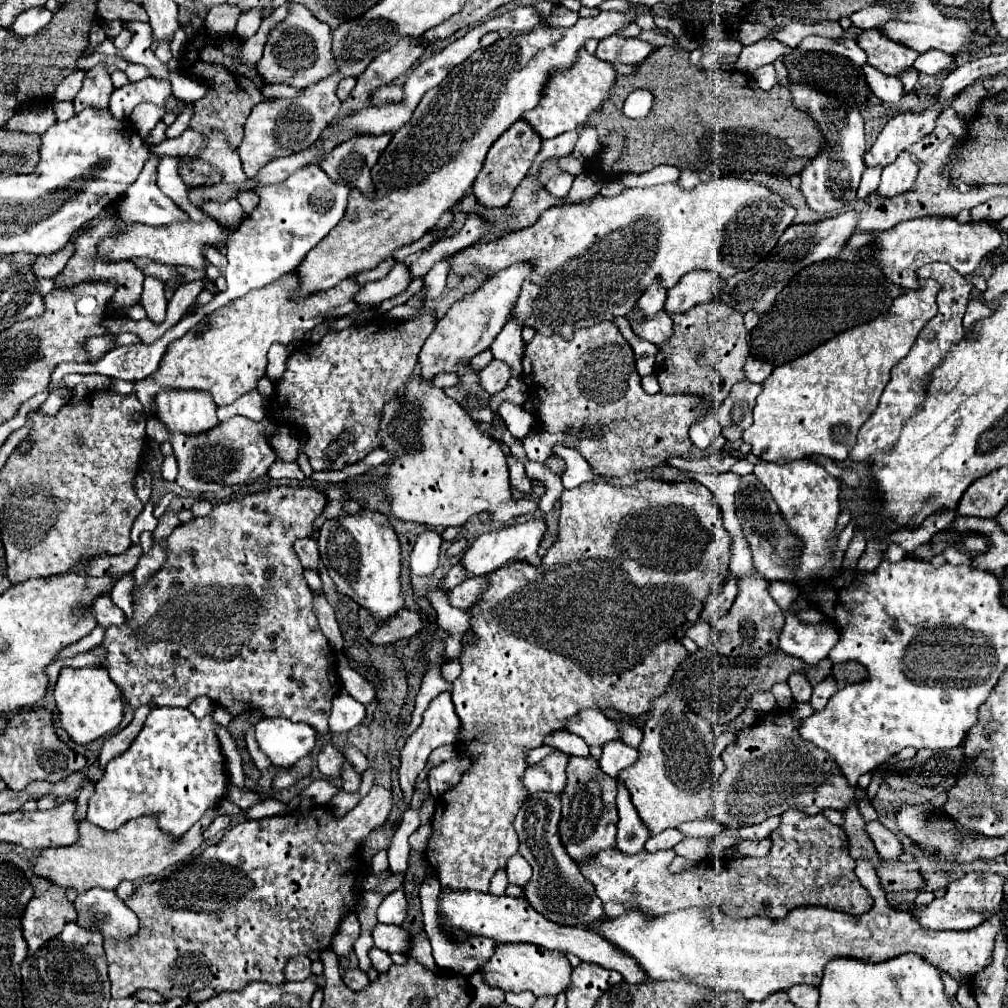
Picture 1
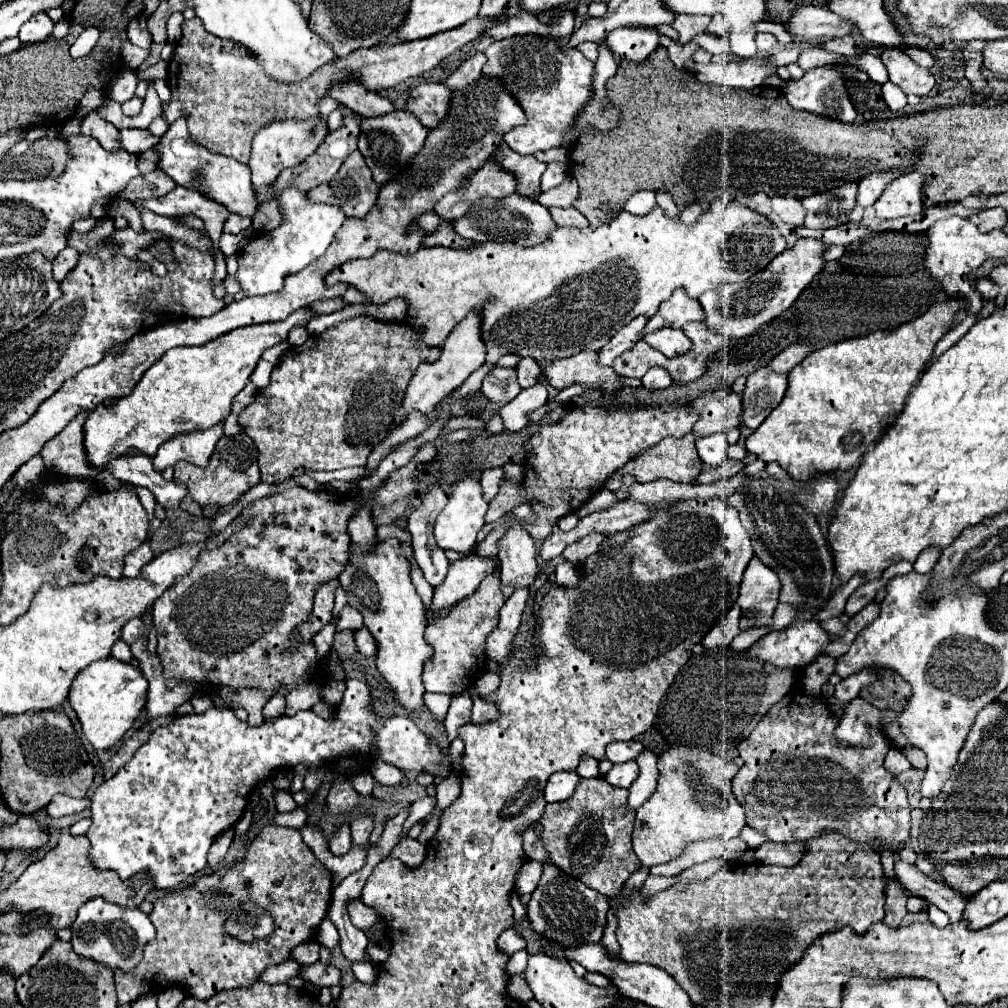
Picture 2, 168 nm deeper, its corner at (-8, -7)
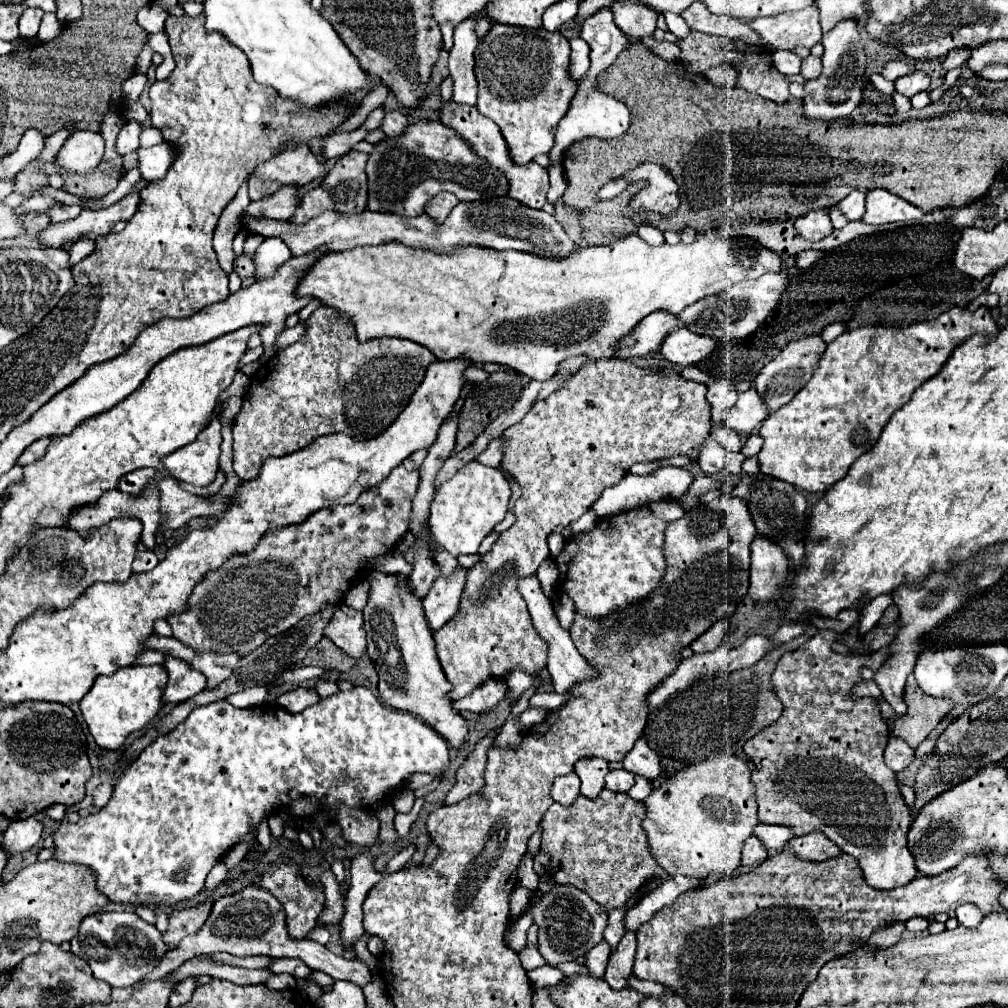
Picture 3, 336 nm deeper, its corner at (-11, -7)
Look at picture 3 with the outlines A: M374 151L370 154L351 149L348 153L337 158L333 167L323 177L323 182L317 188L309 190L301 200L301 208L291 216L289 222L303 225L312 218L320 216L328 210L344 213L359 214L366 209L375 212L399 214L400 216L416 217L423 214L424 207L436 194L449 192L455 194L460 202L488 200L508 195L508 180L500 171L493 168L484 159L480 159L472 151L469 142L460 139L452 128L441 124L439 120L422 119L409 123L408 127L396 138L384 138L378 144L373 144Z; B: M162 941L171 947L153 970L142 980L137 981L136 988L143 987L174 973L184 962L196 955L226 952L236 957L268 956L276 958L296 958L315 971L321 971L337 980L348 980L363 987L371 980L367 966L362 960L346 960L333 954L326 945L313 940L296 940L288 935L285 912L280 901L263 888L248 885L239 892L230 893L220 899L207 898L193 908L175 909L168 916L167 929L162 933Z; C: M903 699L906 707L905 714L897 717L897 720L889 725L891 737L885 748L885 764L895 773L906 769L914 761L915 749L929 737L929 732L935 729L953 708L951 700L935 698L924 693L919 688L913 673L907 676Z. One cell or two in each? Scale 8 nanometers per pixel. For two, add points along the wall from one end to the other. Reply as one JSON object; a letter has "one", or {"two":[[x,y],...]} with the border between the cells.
{"A":{"two":[[369,156],[364,166],[367,184],[367,208]]},"B":{"two":[[214,900],[201,928],[196,933],[187,935],[172,948]]},"C":{"two":[[891,736],[901,737],[914,749]]}}

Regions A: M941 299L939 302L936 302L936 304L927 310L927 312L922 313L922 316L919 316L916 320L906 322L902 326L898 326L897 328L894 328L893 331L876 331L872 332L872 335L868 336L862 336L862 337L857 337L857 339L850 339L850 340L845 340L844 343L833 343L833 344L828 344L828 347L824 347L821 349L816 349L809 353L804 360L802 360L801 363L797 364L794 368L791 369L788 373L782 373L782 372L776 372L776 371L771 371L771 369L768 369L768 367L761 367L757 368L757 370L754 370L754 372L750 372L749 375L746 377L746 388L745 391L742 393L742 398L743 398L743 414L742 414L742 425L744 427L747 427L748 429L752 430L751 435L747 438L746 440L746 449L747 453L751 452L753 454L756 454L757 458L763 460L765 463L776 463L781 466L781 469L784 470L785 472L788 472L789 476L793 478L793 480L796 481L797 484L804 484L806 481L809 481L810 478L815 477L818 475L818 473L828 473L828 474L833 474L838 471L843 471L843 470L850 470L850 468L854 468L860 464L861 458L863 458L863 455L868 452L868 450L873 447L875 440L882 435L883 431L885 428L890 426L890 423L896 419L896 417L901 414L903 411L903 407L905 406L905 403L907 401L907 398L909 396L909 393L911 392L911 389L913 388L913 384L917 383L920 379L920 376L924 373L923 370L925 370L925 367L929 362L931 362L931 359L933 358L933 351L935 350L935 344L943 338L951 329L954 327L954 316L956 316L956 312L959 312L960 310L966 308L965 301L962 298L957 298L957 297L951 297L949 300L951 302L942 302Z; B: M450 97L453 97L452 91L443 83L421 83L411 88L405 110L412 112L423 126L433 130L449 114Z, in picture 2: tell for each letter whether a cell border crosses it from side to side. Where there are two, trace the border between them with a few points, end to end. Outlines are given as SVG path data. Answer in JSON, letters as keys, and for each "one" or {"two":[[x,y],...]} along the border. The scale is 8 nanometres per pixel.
{"A":{"two":[[788,373],[787,387],[780,402],[752,431]]},"B":"one"}

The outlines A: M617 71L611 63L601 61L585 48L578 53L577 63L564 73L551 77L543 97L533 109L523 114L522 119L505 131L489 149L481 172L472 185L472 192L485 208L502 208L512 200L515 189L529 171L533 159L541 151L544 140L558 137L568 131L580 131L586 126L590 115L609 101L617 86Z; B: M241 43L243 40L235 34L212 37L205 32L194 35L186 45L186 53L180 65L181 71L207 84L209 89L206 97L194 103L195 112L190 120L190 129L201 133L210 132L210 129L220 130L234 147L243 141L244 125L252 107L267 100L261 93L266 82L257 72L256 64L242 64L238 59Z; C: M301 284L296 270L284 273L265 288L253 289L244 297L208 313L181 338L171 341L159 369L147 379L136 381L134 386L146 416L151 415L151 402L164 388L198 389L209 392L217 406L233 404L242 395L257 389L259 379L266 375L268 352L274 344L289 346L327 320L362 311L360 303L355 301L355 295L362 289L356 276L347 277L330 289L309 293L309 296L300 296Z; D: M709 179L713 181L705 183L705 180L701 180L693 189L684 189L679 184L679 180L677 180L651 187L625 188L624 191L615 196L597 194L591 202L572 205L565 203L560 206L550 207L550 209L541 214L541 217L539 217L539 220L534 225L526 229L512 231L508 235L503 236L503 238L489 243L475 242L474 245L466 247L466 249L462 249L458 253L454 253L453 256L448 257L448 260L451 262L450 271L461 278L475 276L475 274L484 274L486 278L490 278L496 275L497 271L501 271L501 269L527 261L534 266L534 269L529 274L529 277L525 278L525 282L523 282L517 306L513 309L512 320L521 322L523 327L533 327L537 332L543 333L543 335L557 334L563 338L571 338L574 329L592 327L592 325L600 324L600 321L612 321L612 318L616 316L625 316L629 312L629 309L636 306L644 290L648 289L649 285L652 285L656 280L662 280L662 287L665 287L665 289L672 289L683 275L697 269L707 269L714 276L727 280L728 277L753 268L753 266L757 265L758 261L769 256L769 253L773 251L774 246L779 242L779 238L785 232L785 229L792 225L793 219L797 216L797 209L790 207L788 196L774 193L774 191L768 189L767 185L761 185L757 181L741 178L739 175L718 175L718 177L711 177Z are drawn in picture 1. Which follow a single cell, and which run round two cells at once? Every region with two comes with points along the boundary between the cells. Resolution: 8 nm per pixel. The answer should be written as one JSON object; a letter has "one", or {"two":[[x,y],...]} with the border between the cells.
{"A":{"two":[[522,118],[532,128],[544,139]]},"B":"one","C":"one","D":"one"}

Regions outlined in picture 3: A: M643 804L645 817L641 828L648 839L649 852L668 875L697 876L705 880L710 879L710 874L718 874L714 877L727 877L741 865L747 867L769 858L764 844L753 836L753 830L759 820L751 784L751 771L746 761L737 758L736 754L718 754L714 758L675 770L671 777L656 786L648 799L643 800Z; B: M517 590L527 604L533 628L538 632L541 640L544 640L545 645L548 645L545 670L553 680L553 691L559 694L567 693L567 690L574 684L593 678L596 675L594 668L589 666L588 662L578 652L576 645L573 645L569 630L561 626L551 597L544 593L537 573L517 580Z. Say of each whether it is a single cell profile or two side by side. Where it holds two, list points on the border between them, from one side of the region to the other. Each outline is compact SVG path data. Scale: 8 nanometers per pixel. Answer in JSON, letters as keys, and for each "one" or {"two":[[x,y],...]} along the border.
{"A":{"two":[[752,835],[742,844],[739,860],[741,864]]},"B":"one"}

